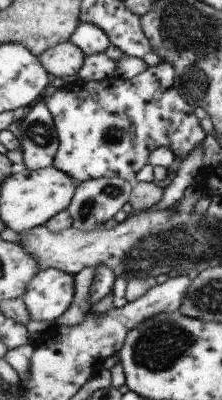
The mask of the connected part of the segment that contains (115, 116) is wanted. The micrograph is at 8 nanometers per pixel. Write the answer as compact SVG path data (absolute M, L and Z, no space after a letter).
M168 63L146 68L134 78L110 77L103 81L78 81L46 99L57 118L61 148L55 166L80 184L120 176L136 184L136 174L149 163L150 154L166 146L184 160L204 142L206 133L194 108L176 88L177 72Z

